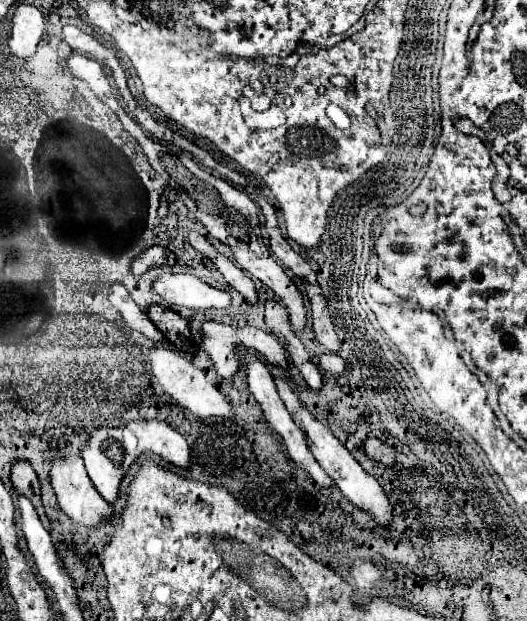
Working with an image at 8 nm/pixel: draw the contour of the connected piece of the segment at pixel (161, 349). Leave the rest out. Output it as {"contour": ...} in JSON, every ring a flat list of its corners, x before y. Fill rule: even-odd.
{"contour":[[154,345,152,353,150,353,150,361,152,361,152,371,154,371,158,383,162,385,162,389,166,393,170,393,190,413,194,413,202,419,206,419,206,417,232,419,234,417,232,401,224,393,220,393,220,389,214,383,210,383,206,379,206,375,190,363,190,359,178,355,174,349,170,349,166,345]]}

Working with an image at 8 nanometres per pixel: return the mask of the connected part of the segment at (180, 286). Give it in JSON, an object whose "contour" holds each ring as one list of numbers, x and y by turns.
{"contour":[[160,275,160,281,156,281,156,293,160,293,160,297,164,297,172,305,192,311,226,309,232,303,230,293,214,289,192,275]]}

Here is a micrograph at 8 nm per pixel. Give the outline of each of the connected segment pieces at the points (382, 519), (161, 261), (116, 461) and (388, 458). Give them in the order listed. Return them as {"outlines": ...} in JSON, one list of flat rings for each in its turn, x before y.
{"outlines":[[[276,377,274,381,276,381,276,389,278,389,278,393,280,393,284,405,288,407,288,411,290,411,294,423,304,431,308,449,312,451,312,455,316,457,316,461,320,463,320,467,334,479,336,487,348,497,348,501,350,501,352,505,356,505,358,509,362,509,362,511,366,511,368,515,372,515,372,519,374,519,378,525,390,527,390,523,392,523,392,505,390,505,390,499,388,499,388,495,384,493,382,485,380,485,372,475,368,475,368,473,360,467,360,463,350,455,350,451,332,435,332,431,330,431,324,423,316,421,314,415,308,413,308,409,300,403,298,393,288,385,286,379]],[[154,245,154,247,150,247,150,249,144,251,144,253,140,253,140,255,134,259,134,263,132,263,132,273,134,273,136,277,140,277,142,273,146,273,146,271,152,269,152,267,168,267,168,265,172,265,172,263,176,263,176,257,174,257,174,255,168,257,164,247]],[[132,421,132,423,122,427,122,439,120,439,120,427,116,427,116,429,112,429,112,427,96,429,90,435,86,449,82,451,82,459,84,459,86,471,90,475,90,481,96,487,96,491,108,503,114,505,116,499,118,499,120,481,128,473,130,465,146,453,158,455,162,461,166,461,170,465,176,465,176,467,182,467,182,469,190,467,190,447,188,447,186,439,176,429,172,429,170,425,166,425,162,421]],[[366,439,366,441,360,443,360,447,362,447,366,457,370,457,370,459,374,459,374,461,386,465,386,467,394,467,394,463,396,463,394,453,396,451,394,451,394,447,386,445,384,441,380,441,380,439]]]}

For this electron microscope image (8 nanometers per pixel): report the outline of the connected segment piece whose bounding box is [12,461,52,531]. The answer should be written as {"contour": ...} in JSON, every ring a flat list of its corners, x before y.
{"contour":[[18,461,12,467,12,483,14,483,14,489,18,493,22,493,22,497,28,497,34,503,44,527,50,531,52,527,50,527,50,521,48,521,48,517,42,509,42,501,40,501,40,481,38,481,34,469,26,461]]}

